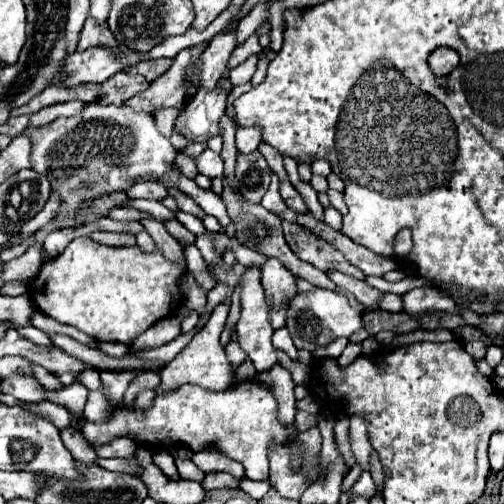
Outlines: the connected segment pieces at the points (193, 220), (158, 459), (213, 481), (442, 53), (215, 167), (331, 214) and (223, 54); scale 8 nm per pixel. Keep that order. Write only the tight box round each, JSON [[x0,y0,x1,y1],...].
[[176,211,208,236],[154,448,178,478],[202,472,238,490],[428,48,458,76],[196,150,224,178],[324,208,342,230],[200,32,236,88]]

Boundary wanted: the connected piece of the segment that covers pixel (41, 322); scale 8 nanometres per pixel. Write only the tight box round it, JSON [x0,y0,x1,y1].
[32,311,98,348]

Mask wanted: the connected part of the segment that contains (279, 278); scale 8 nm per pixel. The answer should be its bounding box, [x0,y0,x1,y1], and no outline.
[262,258,296,328]

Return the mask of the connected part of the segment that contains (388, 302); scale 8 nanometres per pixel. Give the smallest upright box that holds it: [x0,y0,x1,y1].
[380,294,402,312]

